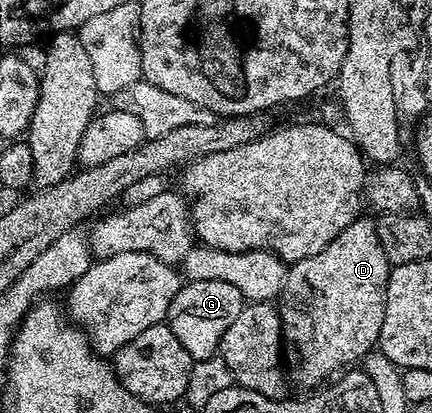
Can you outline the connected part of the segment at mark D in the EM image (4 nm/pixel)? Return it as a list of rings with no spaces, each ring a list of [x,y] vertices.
[[[367,216],[342,228],[322,252],[288,266],[278,309],[284,342],[292,345],[290,374],[295,381],[312,386],[308,388],[319,387],[374,349],[382,332],[389,269],[376,222]]]

